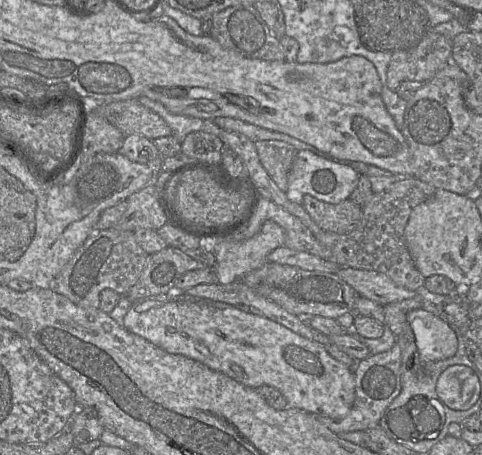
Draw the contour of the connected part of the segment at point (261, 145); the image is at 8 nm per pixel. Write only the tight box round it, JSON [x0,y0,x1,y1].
[254,140,298,190]

